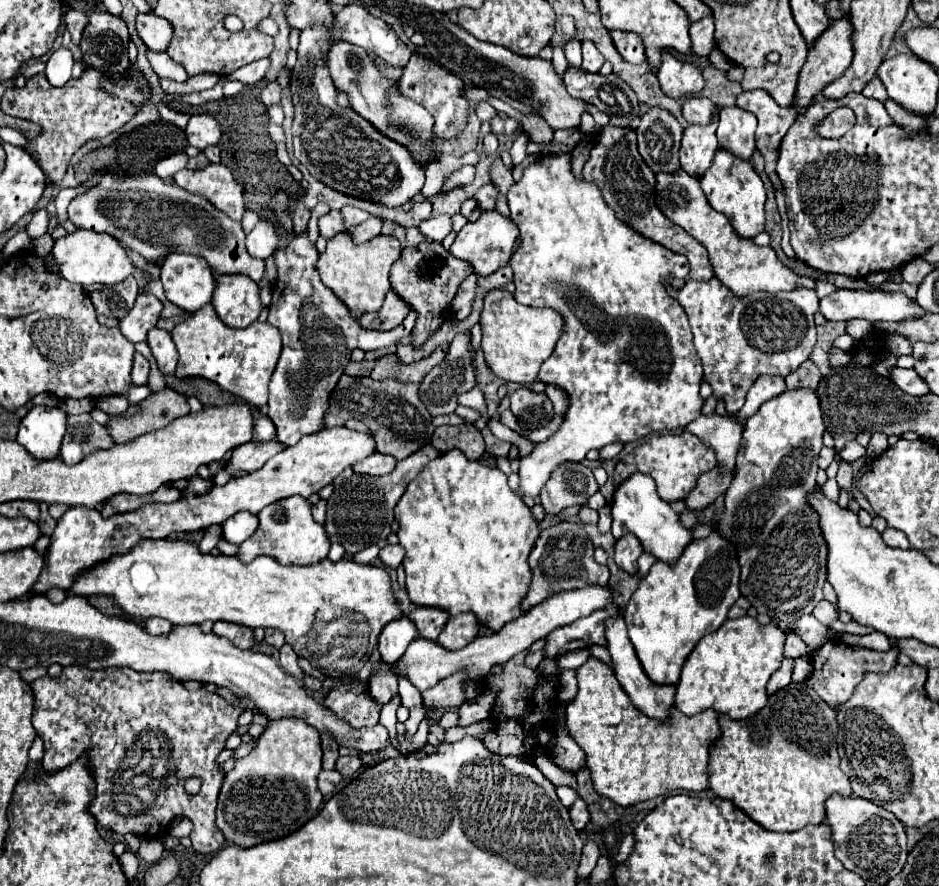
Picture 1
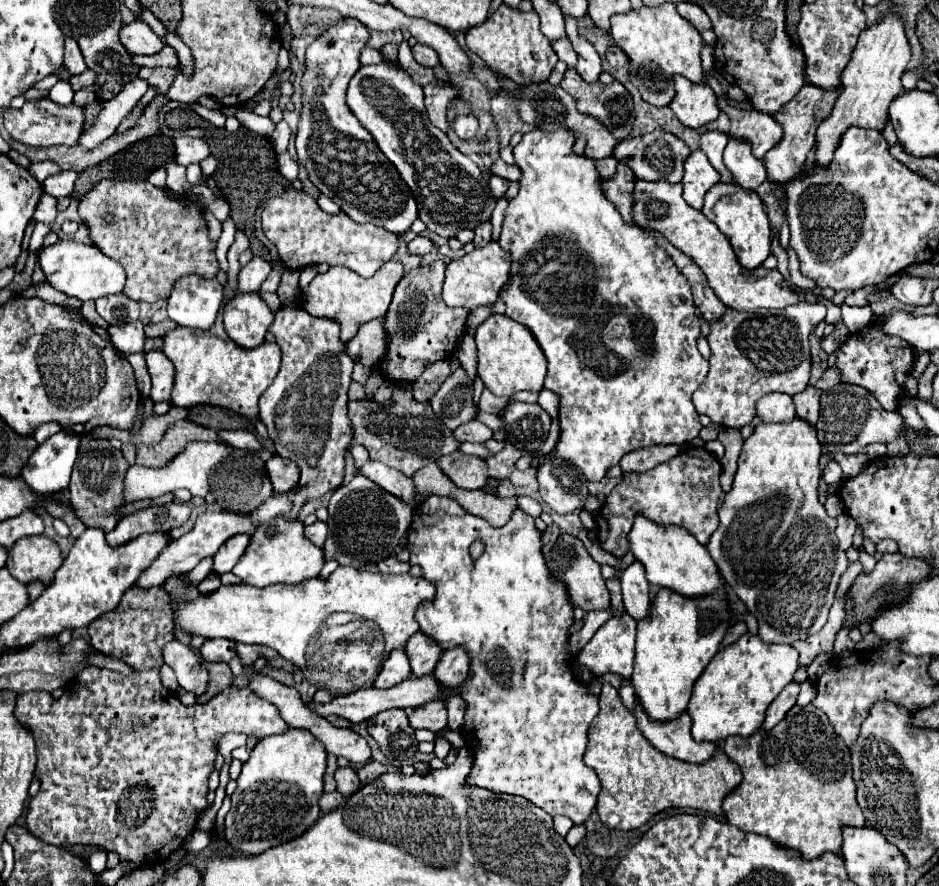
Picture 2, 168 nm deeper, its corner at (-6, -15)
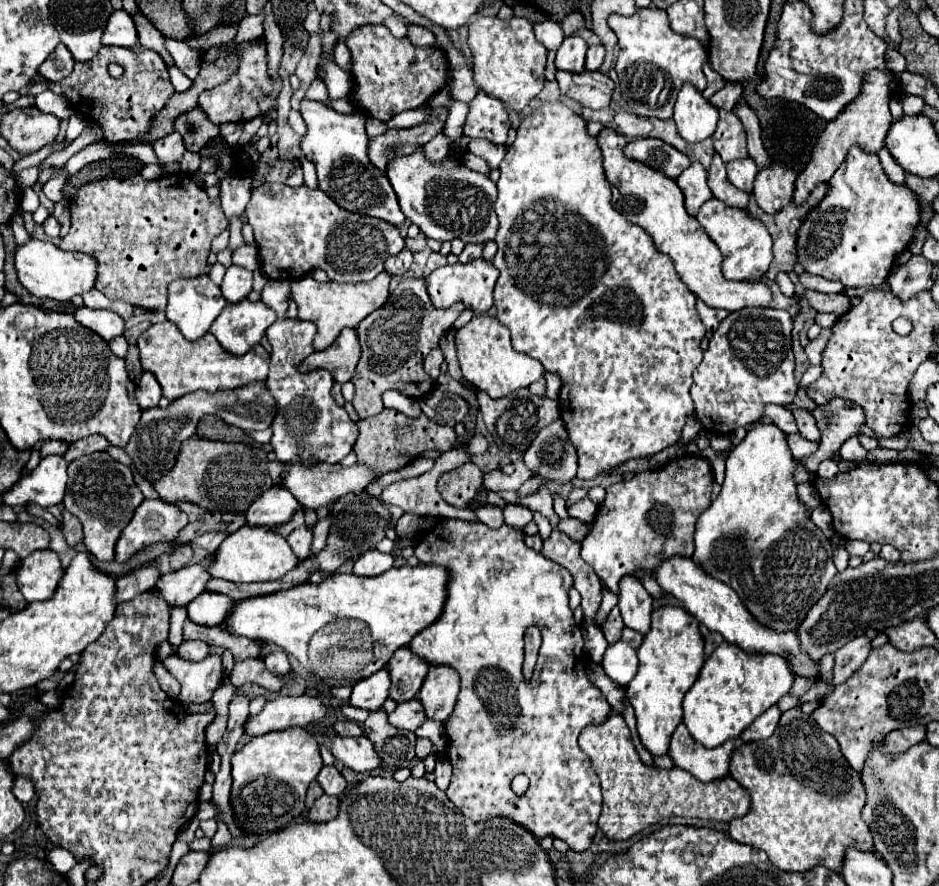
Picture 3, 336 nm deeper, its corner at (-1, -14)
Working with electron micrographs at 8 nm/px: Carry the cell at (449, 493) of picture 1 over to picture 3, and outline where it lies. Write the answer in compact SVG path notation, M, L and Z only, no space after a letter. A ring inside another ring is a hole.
M435 518L435 526L427 532L421 534L421 540L417 542L415 546L415 556L419 558L421 564L437 564L437 566L443 566L447 568L447 574L449 574L449 582L447 582L447 600L445 600L445 606L443 606L443 612L441 616L427 628L423 628L409 644L409 648L425 658L429 664L449 664L453 666L459 676L461 676L461 692L459 692L459 700L455 704L455 710L453 714L447 718L445 722L445 730L447 730L447 740L449 740L449 746L445 750L445 756L449 756L451 760L451 766L453 766L453 776L451 776L451 784L449 788L445 790L447 792L447 798L467 816L471 818L473 822L485 822L485 820L491 820L493 816L509 816L513 818L515 822L527 826L537 838L545 838L545 836L553 836L553 838L561 838L569 844L569 848L573 850L587 850L589 844L591 844L591 838L595 836L597 832L597 818L601 814L601 788L599 788L599 778L595 774L595 770L591 768L591 762L589 758L581 752L581 748L577 746L577 738L579 738L579 732L587 726L587 724L601 724L607 714L609 714L609 704L607 700L603 698L603 694L587 680L587 674L585 674L585 652L583 652L583 638L581 638L581 628L579 624L573 620L573 612L569 608L569 590L573 586L573 578L571 574L547 560L543 554L535 552L533 548L529 548L525 544L525 532L519 530L519 528L511 528L507 524L503 524L501 528L493 530L481 522L467 522L467 520L453 520L453 518ZM529 626L537 626L541 630L541 648L539 648L539 658L537 658L537 664L535 664L535 670L533 670L533 676L531 680L525 680L523 676L523 634ZM519 774L525 774L531 784L527 788L527 792L523 796L517 796L513 790L511 790L511 780Z

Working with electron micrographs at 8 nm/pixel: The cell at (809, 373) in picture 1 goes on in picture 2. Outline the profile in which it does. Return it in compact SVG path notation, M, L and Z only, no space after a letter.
M808 385L802 393L794 395L794 405L796 405L796 415L800 419L804 419L806 423L814 425L818 421L818 409L820 409L820 389L814 389L812 385Z

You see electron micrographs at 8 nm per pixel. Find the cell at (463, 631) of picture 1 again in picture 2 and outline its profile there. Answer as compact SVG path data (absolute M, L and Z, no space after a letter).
M462 647L442 651L442 657L434 669L434 679L444 691L456 691L462 687L470 671L470 659Z

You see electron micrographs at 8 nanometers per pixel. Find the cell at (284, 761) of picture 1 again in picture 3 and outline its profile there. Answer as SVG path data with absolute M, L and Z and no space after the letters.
M287 728L251 738L233 754L231 808L237 826L249 836L269 836L305 812L307 786L323 768L319 744L307 728Z

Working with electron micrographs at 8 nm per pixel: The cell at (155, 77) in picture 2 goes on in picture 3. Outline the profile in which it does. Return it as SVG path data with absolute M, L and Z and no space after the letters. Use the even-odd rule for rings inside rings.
M141 44L127 50L119 46L103 46L99 54L89 62L77 62L69 78L51 84L55 94L63 94L75 110L81 110L91 122L99 122L109 142L133 140L147 132L151 118L165 106L167 98L175 92L169 82L167 64L163 58ZM109 62L123 64L125 72L121 78L111 78L107 72Z

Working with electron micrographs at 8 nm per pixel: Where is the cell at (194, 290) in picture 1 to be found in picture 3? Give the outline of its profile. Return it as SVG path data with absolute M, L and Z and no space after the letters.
M209 276L189 278L189 280L175 280L169 286L169 304L165 308L165 314L167 314L167 320L173 322L183 332L185 338L197 340L197 338L205 336L209 332L211 324L221 314L225 304L227 302L221 294L221 288Z

